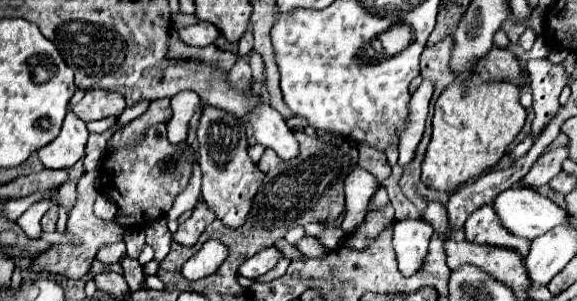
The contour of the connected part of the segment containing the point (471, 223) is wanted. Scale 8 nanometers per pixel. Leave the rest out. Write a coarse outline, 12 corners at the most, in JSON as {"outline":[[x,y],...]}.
{"outline":[[490,204],[470,214],[466,238],[528,256],[530,242],[510,234]]}

